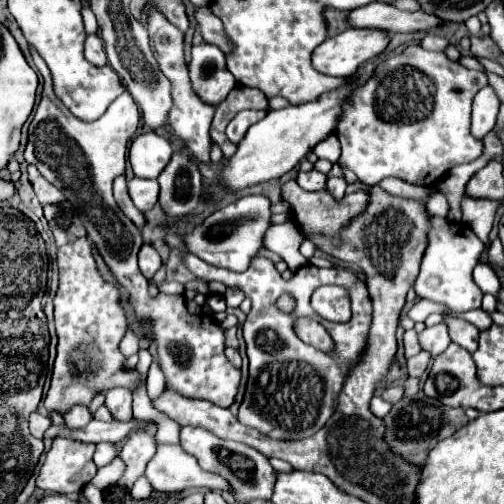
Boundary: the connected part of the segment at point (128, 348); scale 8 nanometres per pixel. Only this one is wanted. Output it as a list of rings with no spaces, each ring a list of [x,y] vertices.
[[[130,328],[128,332],[126,332],[126,336],[124,336],[124,340],[120,342],[120,352],[124,354],[124,356],[132,356],[132,354],[136,354],[138,352],[138,334]]]

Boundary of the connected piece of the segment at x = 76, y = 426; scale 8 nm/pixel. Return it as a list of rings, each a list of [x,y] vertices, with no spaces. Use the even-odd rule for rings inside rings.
[[[74,406],[74,408],[64,416],[64,422],[66,422],[66,426],[68,426],[70,430],[80,430],[80,428],[84,428],[90,420],[92,420],[92,414],[90,414],[90,410],[84,408],[84,406]]]

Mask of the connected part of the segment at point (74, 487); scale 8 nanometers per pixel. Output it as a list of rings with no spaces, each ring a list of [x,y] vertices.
[[[54,438],[36,478],[36,486],[50,494],[80,492],[98,470],[92,462],[94,448],[94,444],[70,438]]]

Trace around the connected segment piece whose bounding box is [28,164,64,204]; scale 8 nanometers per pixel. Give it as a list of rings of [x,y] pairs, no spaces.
[[[32,164],[28,166],[28,178],[30,178],[30,182],[36,190],[36,196],[42,204],[56,204],[56,202],[64,200],[64,194],[54,184],[50,184],[44,176],[40,176],[36,166],[32,166]]]

